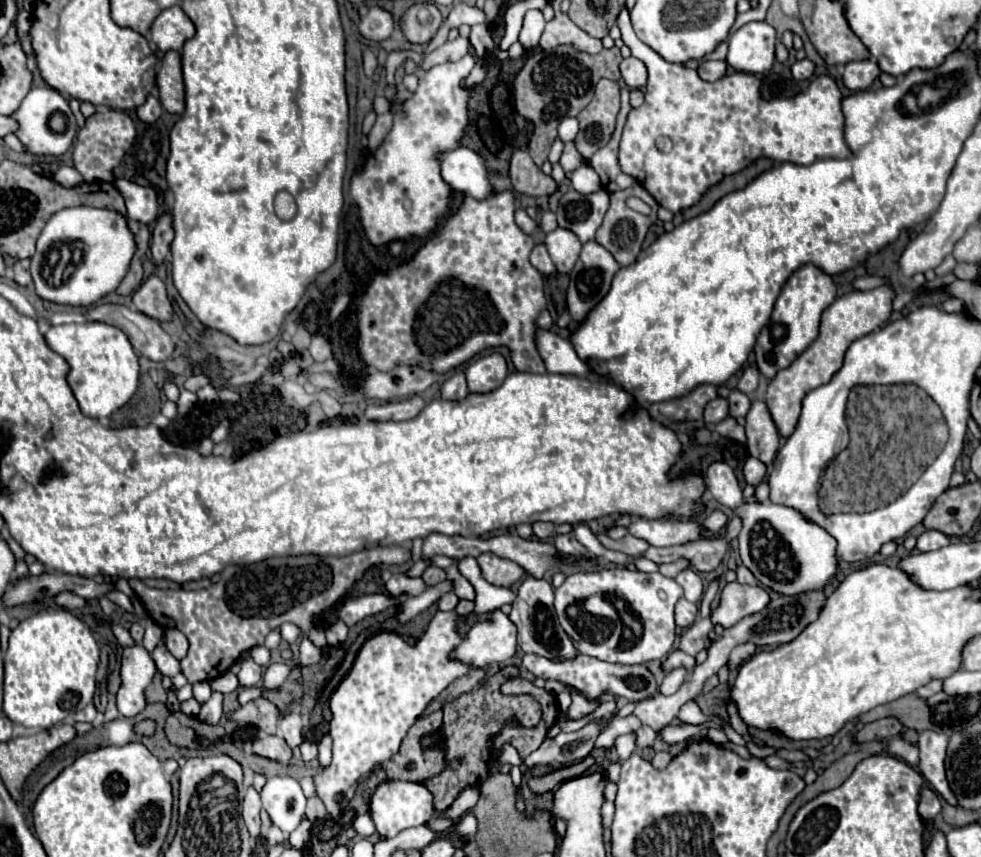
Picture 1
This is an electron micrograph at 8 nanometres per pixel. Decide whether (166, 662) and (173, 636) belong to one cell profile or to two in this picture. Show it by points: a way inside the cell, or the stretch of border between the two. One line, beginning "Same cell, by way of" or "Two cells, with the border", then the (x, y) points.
Two cells, with the border (163, 640), (169, 652), (180, 661)

